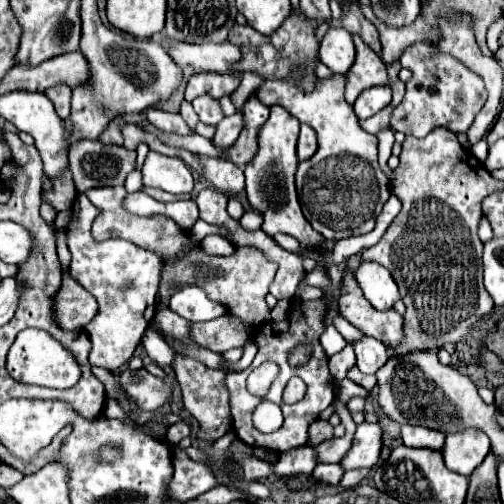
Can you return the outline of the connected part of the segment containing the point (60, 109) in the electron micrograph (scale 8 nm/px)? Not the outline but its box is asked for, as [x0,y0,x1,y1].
[46,85,72,119]

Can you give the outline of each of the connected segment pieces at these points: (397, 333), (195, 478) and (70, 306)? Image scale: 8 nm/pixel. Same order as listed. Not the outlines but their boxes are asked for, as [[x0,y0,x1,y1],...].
[[338,275,404,347],[168,451,218,503],[56,273,98,329]]

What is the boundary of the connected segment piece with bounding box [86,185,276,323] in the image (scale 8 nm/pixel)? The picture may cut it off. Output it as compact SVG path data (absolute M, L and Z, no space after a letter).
M120 185L116 189L90 189L88 199L96 209L100 209L92 225L92 236L98 241L118 237L126 239L134 245L140 245L144 249L152 249L154 253L160 253L162 259L162 275L160 275L160 291L156 295L156 301L160 307L168 307L170 295L166 291L168 281L178 281L180 285L196 283L202 287L208 295L208 299L218 301L226 305L226 309L232 315L238 315L244 321L252 323L264 323L270 319L270 307L266 307L266 293L268 285L274 279L276 265L270 263L258 249L254 247L236 247L236 251L228 257L216 257L208 255L200 249L200 245L190 245L190 233L184 233L170 217L164 215L152 215L152 217L138 217L124 209L126 189Z

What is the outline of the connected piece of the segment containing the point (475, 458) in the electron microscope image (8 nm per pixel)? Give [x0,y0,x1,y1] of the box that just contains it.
[442,429,490,475]

